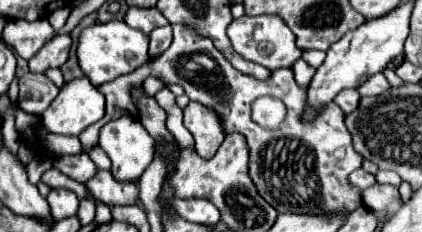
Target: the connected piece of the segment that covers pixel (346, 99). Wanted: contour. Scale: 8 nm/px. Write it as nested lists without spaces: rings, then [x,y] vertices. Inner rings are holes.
[[[343,90],[341,94],[335,96],[333,102],[335,102],[337,106],[341,106],[341,108],[345,110],[345,114],[351,114],[351,112],[359,106],[359,100],[361,100],[361,96],[359,96],[357,90]]]

